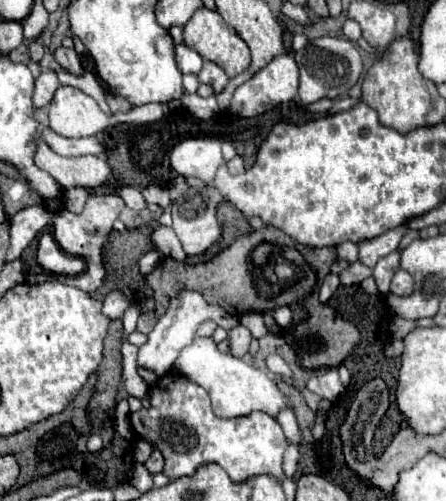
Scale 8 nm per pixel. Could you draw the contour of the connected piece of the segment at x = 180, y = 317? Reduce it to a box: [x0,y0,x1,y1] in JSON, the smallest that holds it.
[139,290,239,376]

